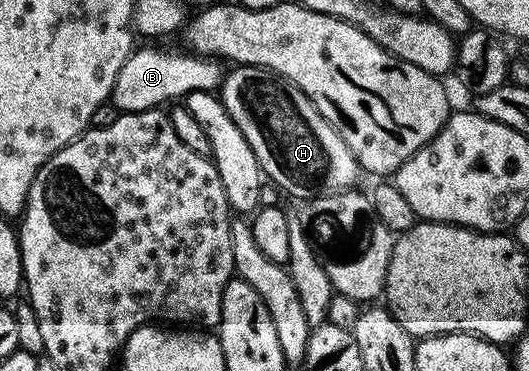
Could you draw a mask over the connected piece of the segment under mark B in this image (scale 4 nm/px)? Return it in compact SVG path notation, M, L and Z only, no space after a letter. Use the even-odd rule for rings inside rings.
M136 48L129 55L129 59L125 59L121 71L117 71L117 79L109 98L110 104L115 104L119 113L136 113L166 106L166 101L175 101L178 97L179 100L186 98L187 94L193 91L210 93L218 90L219 86L223 84L225 76L225 69L222 69L224 66L214 57L200 57L198 53L190 51L182 52L178 53L177 50L171 49L166 53L163 49Z

